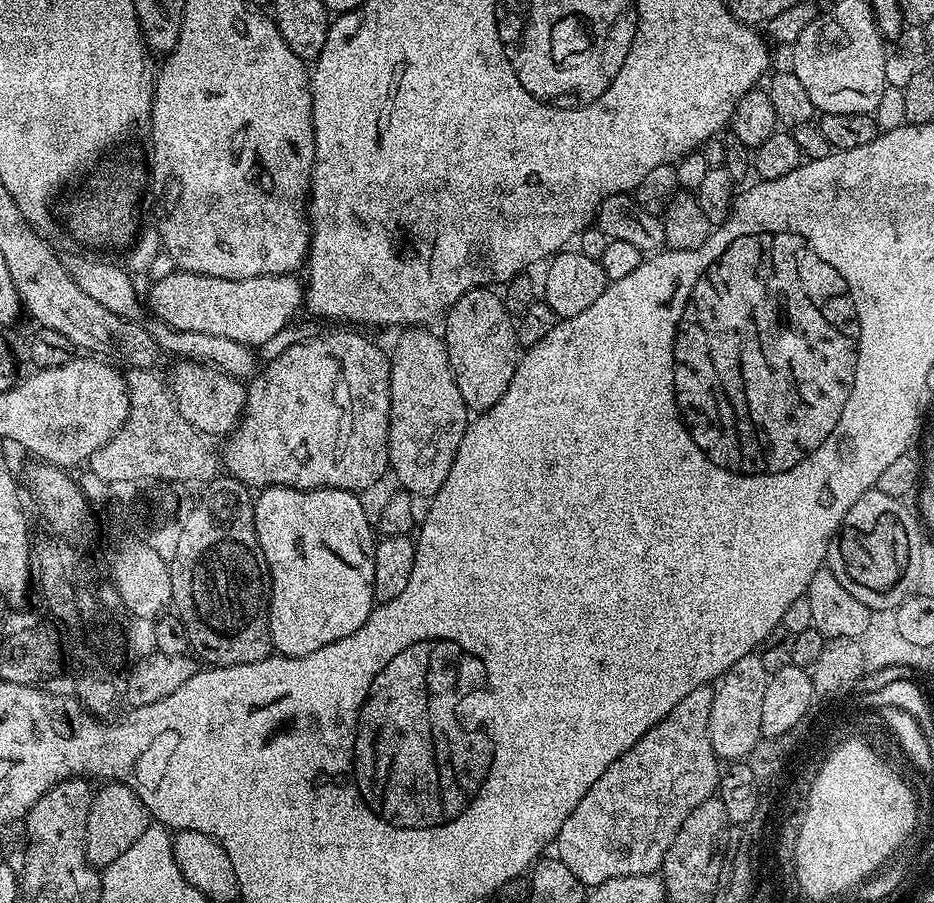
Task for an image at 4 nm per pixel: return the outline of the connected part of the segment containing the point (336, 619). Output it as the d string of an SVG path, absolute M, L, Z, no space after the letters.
M261 488L252 505L254 512L254 530L258 538L258 546L266 558L268 567L268 633L272 639L273 649L282 656L305 656L314 654L314 650L322 650L322 646L330 646L330 642L338 642L338 638L346 638L358 630L366 622L374 607L374 554L377 537L372 537L374 524L368 521L368 512L359 495L341 488Z

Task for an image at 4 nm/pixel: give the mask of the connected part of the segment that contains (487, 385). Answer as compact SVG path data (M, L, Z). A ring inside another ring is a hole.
M486 287L462 294L442 320L442 339L448 348L454 380L465 406L476 414L485 412L502 398L502 394L506 394L506 386L510 386L510 378L514 378L518 359L517 325L506 310L503 299L492 292L495 291L491 287Z

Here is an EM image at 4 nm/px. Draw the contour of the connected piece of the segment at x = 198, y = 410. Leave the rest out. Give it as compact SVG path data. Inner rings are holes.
M181 359L176 363L172 368L170 391L182 418L186 418L186 422L190 422L190 426L197 428L205 437L227 437L236 429L244 414L245 381L199 360Z

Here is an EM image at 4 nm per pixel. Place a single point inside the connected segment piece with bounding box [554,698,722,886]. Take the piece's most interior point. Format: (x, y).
(623, 827)

